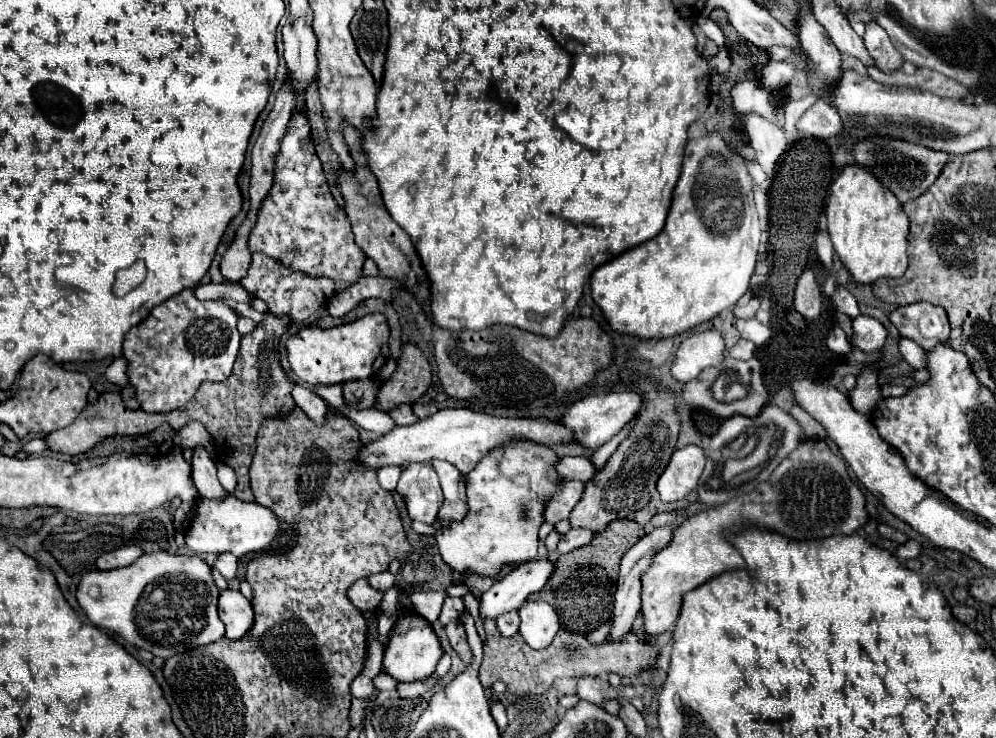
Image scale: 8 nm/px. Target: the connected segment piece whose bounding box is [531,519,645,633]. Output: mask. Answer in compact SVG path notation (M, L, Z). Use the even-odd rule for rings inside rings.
M617 519L611 521L605 531L595 533L593 541L585 545L583 549L571 551L567 555L557 557L557 569L553 577L549 579L549 585L535 593L533 601L545 601L557 609L557 615L561 619L561 627L573 633L591 633L601 623L609 621L613 617L613 595L617 585L617 573L619 563L625 555L625 551L635 545L643 537L643 527L635 521Z

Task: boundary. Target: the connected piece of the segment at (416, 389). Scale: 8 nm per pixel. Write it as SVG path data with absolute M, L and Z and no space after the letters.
M405 345L397 361L397 369L375 395L375 409L389 413L399 405L413 405L431 383L431 367L421 351L413 345Z

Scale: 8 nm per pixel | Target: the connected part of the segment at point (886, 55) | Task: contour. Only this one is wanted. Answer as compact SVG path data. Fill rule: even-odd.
M867 23L865 25L865 35L863 35L865 47L869 51L869 55L875 59L877 69L889 73L889 71L897 71L903 65L901 55L897 53L897 49L893 49L893 43L887 35L887 31L877 25L877 23Z

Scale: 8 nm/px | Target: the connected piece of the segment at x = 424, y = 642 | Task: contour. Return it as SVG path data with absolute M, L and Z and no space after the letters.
M409 613L405 617L399 617L389 633L389 643L383 649L383 661L381 661L383 673L391 675L395 681L401 681L401 683L425 681L427 677L433 675L441 653L443 649L439 645L439 639L433 627L421 615Z

